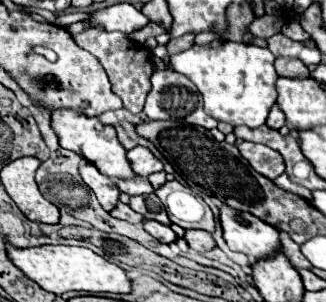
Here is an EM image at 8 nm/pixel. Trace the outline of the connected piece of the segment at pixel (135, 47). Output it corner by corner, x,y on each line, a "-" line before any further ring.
86,29
84,33
76,35
74,41
90,51
94,57
98,57
100,65
104,67
104,71
108,73
108,79
112,83
112,91
122,99
124,107
130,113
140,113
146,101
146,95
150,91
150,75
152,75
152,67
148,65
148,59
152,57
152,53
148,49
144,49
142,45
130,41
126,35
122,33
106,33
102,29

